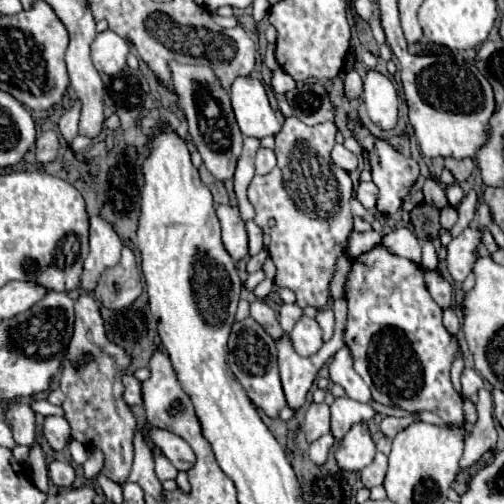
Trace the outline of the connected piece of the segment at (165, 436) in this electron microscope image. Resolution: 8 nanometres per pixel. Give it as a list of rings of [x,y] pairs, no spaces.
[[[153,428],[149,432],[149,438],[155,446],[159,446],[163,450],[163,456],[167,456],[173,466],[177,470],[189,472],[195,464],[195,452],[191,450],[191,446],[177,434],[169,432],[169,430],[161,430],[161,428]]]

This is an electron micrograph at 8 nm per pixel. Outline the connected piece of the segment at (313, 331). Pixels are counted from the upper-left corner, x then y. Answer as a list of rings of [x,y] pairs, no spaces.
[[[303,316],[293,332],[289,334],[289,340],[293,342],[293,348],[299,356],[313,356],[321,346],[323,346],[323,340],[321,340],[321,328],[319,324],[309,318],[309,316]]]

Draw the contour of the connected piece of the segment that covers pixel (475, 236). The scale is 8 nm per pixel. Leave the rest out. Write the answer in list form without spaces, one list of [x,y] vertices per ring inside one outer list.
[[[469,226],[447,246],[447,268],[455,282],[463,282],[473,270],[473,264],[479,258],[481,238],[483,238],[481,228]]]

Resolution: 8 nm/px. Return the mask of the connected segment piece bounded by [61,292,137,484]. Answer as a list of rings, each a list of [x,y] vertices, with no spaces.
[[[81,292],[75,300],[75,332],[61,364],[61,390],[65,392],[65,418],[71,424],[71,436],[89,450],[101,448],[105,454],[103,476],[115,484],[125,484],[133,464],[133,434],[137,430],[135,414],[121,402],[121,374],[131,362],[129,354],[105,336],[105,324],[99,306],[89,292]]]

